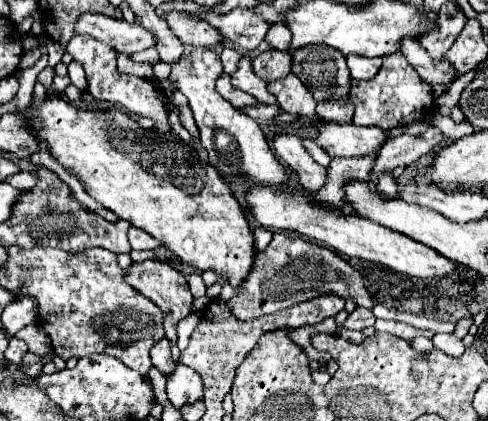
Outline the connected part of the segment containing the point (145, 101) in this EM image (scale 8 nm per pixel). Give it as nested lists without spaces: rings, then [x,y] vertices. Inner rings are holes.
[[[73,35],[71,41],[69,41],[69,45],[67,45],[67,53],[71,53],[73,59],[83,65],[83,69],[87,73],[87,81],[89,81],[87,91],[95,99],[121,103],[133,115],[155,119],[155,123],[157,123],[155,129],[157,131],[161,131],[161,133],[171,131],[171,127],[167,123],[167,107],[159,99],[157,83],[151,81],[151,79],[141,79],[141,77],[135,77],[135,75],[123,75],[123,73],[119,73],[117,71],[117,53],[115,53],[113,47],[107,47],[107,43],[99,43],[97,39],[91,39],[91,37]]]

